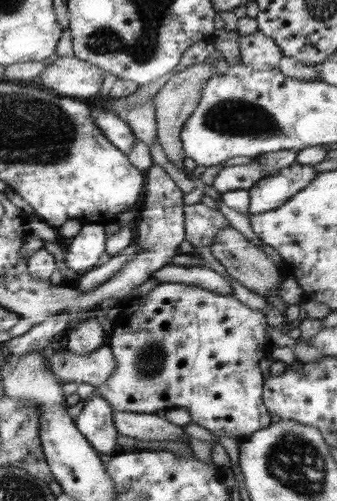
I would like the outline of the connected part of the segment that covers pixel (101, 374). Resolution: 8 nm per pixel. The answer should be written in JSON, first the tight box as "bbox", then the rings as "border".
{"bbox":[47,345,117,387],"border":[[[102,345],[90,354],[57,351],[47,359],[62,384],[76,382],[98,387],[105,384],[117,369],[116,354],[109,345]]]}

